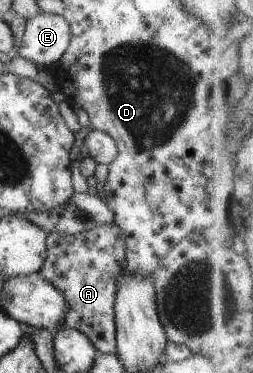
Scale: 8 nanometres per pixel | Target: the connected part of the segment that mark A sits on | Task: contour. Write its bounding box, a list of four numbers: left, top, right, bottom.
[37,221,126,356]

